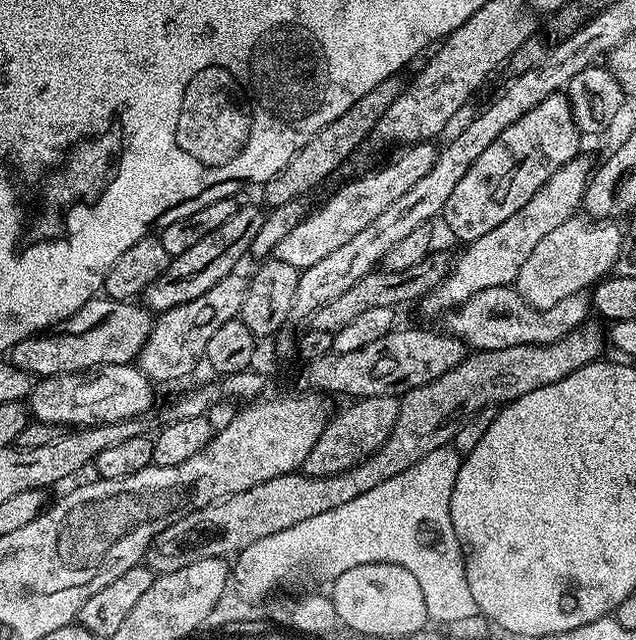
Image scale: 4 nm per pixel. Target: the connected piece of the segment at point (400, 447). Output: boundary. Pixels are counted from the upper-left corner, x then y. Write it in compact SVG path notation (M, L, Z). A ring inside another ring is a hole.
M582 322L570 334L566 334L553 344L523 344L522 346L506 346L506 350L473 351L465 355L464 360L454 370L446 370L442 378L434 378L434 382L426 382L426 386L412 388L399 397L400 409L398 422L394 422L394 430L390 430L390 438L372 456L367 456L361 464L354 465L350 470L339 472L333 476L305 476L293 474L270 478L258 486L250 486L250 490L242 490L238 494L208 504L205 508L186 514L178 522L166 526L162 534L152 540L148 553L144 555L143 563L151 568L153 573L163 574L182 570L182 566L190 566L190 562L202 562L202 558L232 558L246 546L258 542L258 538L266 538L270 534L278 534L278 530L286 530L290 526L298 526L298 522L306 522L306 518L315 518L318 514L326 514L326 510L335 510L353 498L366 494L366 490L374 490L382 482L394 478L394 474L402 474L414 462L426 458L430 450L451 445L456 438L456 432L469 416L473 416L479 408L490 408L509 404L511 400L522 398L522 394L530 394L530 390L538 390L542 386L550 386L550 382L562 382L566 374L574 374L582 366L592 364L601 359L600 352L606 348L606 332L599 323Z

